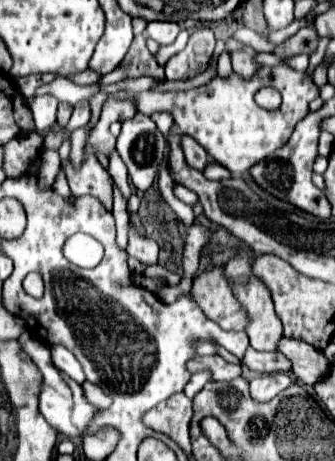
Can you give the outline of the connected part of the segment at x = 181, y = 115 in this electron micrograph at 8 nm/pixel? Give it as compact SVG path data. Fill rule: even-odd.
M262 67L262 73L258 73L258 77L252 77L250 81L244 81L242 77L232 73L230 79L214 77L210 83L190 91L144 91L138 93L134 99L138 103L138 111L146 115L154 111L170 111L174 115L174 125L178 125L184 135L200 141L214 161L224 165L232 173L232 177L238 177L246 175L252 165L264 161L274 151L286 145L294 131L294 125L306 117L310 99L316 97L318 87L306 73L294 71L290 67ZM260 87L278 89L282 95L282 105L274 111L258 107L254 101L254 93Z

